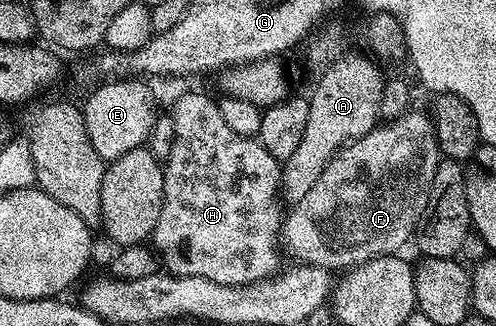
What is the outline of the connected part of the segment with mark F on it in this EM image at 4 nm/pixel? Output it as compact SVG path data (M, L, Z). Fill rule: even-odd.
M409 112L391 124L377 125L364 138L341 147L335 157L329 159L314 188L306 192L302 200L294 202L292 212L286 216L287 246L289 244L300 257L297 259L301 263L324 266L333 272L355 268L372 258L395 255L399 251L396 249L410 242L419 227L428 203L430 184L441 161L440 146L427 113Z

